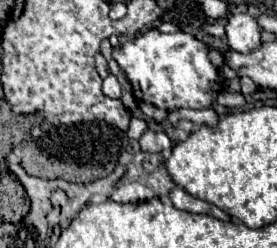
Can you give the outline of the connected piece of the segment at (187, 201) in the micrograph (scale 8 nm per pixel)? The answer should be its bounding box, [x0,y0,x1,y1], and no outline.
[170,186,230,220]

